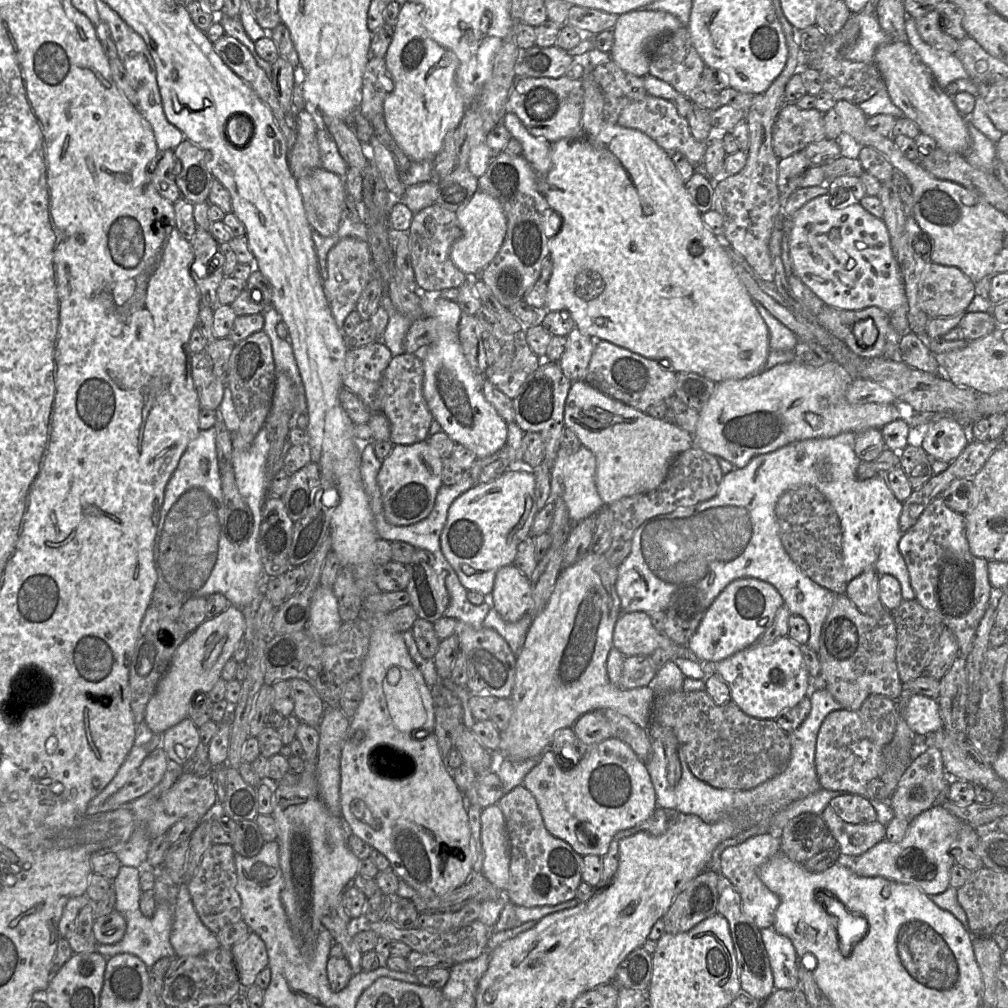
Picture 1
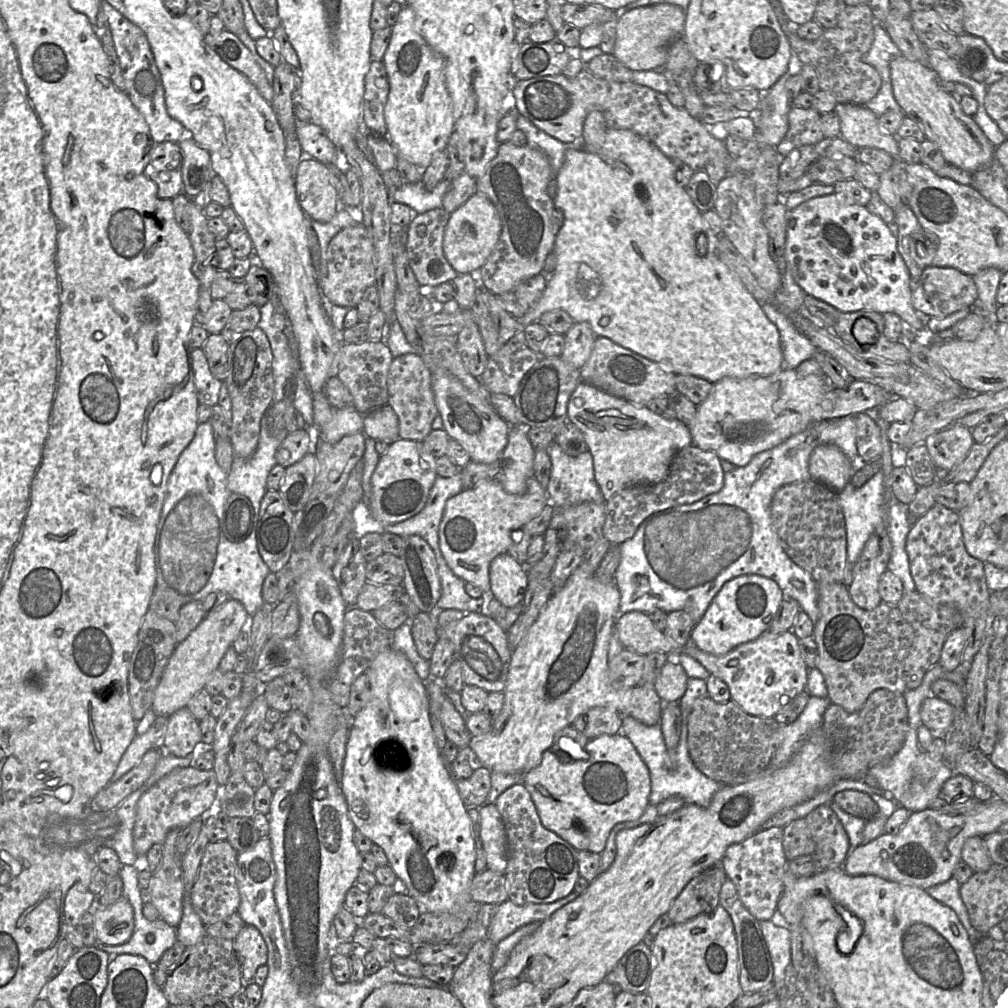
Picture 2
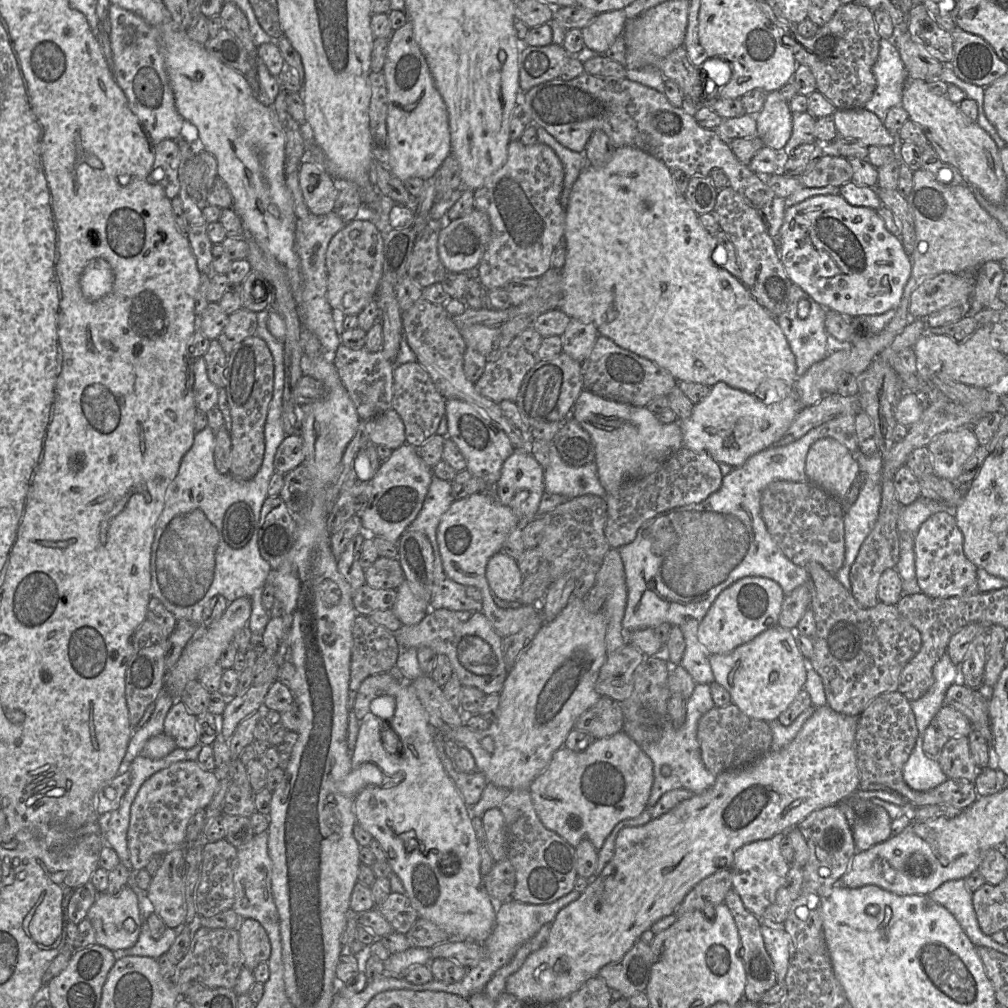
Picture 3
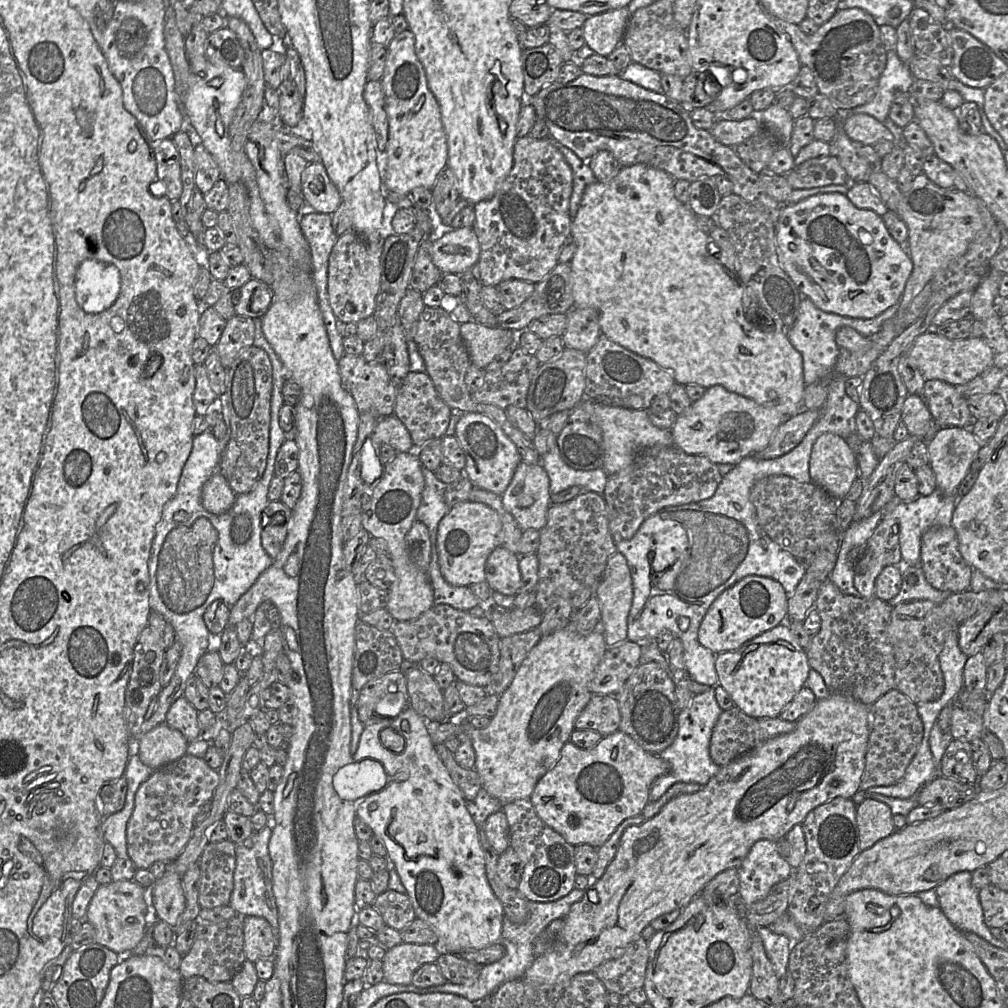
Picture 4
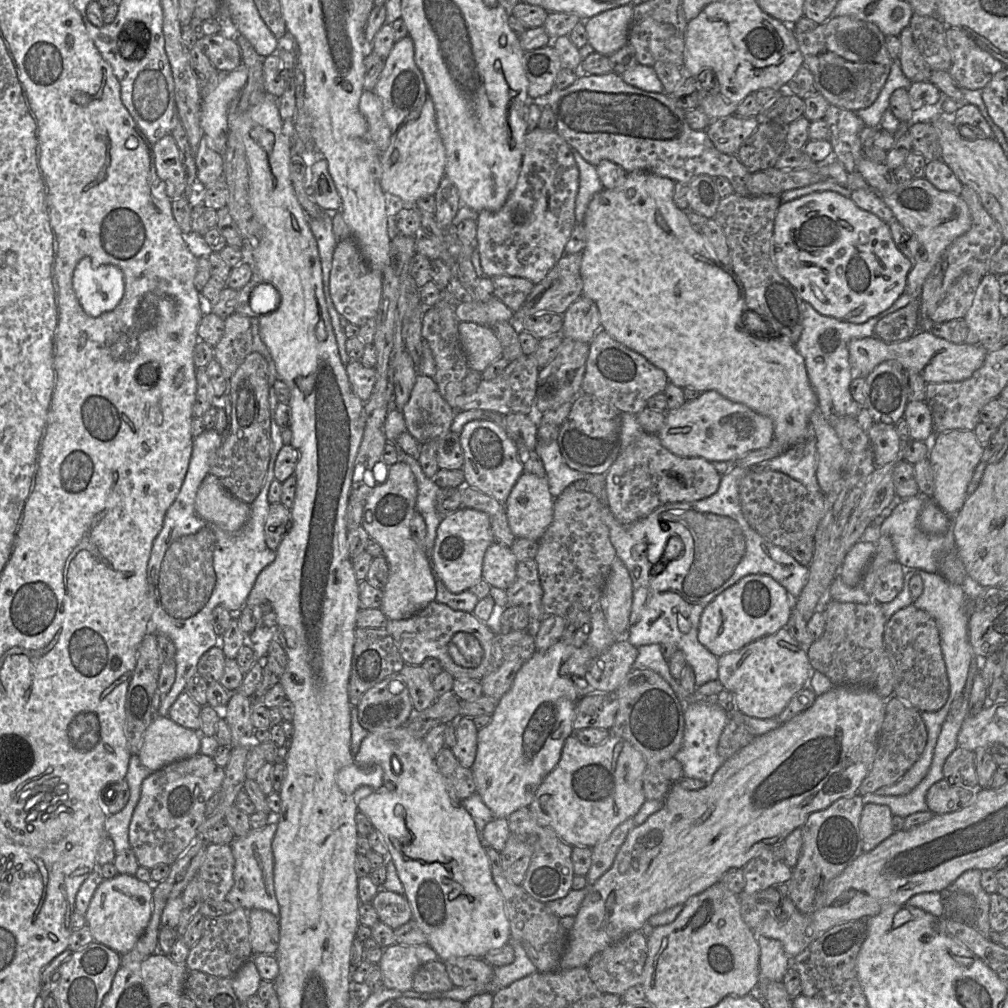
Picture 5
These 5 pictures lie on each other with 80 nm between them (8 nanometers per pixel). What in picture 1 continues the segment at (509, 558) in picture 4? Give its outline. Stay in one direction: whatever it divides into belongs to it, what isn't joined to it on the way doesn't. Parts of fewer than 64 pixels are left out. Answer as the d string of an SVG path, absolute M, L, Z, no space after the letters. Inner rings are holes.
M514 564L497 571L491 595L492 607L507 622L516 622L532 611L529 578Z

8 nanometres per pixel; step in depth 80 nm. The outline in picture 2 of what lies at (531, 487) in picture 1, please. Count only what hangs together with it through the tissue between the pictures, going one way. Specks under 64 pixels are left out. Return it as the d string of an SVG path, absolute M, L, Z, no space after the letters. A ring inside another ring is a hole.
M534 477L527 480L527 490L522 495L507 493L499 480L492 479L463 490L447 501L439 528L440 551L458 578L482 590L485 606L494 598L489 579L491 561L507 553L512 533L522 529L549 503L546 490Z

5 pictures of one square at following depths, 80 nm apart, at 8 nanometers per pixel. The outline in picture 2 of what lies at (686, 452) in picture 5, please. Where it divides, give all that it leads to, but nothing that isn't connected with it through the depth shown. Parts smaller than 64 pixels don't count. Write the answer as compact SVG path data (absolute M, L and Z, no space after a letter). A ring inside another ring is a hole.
M784 367L768 376L743 379L726 377L713 384L704 402L688 425L692 445L714 452L735 467L747 465L752 457L805 431L813 423L813 410L831 387L825 377L799 376L796 369Z

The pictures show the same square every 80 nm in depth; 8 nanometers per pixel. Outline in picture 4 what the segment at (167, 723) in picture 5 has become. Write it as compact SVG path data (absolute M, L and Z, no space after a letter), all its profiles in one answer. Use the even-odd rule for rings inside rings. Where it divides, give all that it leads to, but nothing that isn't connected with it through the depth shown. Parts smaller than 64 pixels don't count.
M166 723L132 740L132 752L137 752L141 762L153 770L186 755L189 742L176 729Z

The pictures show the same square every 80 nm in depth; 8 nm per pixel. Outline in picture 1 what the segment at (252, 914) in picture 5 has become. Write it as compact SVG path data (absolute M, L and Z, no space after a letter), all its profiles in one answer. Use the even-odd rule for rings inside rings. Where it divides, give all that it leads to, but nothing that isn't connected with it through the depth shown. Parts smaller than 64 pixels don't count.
M253 931L231 948L243 989L255 984L257 975L268 966L268 953L263 940Z

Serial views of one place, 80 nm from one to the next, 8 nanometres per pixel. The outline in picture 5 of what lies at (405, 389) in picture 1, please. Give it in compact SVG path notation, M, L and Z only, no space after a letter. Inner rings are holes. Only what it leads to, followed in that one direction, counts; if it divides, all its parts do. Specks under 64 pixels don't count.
M418 374L410 398L401 412L407 431L424 444L446 435L458 411L444 400L431 377Z

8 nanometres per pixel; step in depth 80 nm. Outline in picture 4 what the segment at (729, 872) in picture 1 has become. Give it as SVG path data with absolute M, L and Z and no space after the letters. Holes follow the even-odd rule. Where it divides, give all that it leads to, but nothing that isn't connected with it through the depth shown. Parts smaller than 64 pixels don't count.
M758 840L738 868L739 895L745 905L764 899L773 885L785 880L793 869L771 840Z

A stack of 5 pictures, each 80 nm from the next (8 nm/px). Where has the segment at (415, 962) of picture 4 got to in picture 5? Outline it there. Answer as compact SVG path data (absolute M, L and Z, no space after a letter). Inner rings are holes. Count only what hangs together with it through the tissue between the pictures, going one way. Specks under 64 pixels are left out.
M395 943L384 949L378 965L386 988L407 991L413 989L414 975L419 967L436 959L437 953L428 944Z

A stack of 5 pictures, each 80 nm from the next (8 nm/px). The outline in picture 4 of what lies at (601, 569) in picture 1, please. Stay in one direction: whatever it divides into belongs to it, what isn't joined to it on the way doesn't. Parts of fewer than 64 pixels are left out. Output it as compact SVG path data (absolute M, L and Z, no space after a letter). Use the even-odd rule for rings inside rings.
M569 624L552 634L542 636L519 667L509 687L499 696L497 710L490 723L483 729L469 725L465 714L455 722L432 723L431 740L434 745L442 744L449 737L467 734L475 751L475 770L482 788L496 798L502 806L520 799L530 799L539 781L558 761L561 749L569 741L574 722L592 697L588 689L597 666L607 649L601 625L587 636L578 634Z

